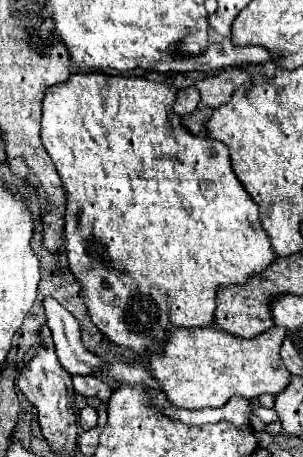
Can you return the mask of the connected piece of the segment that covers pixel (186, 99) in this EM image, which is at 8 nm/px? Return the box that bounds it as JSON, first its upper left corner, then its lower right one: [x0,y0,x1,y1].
[175,86,199,114]

